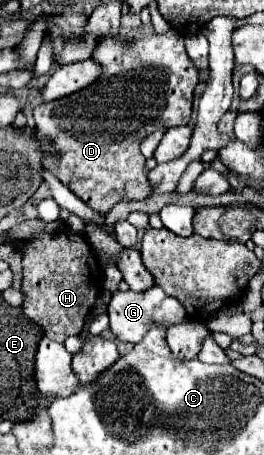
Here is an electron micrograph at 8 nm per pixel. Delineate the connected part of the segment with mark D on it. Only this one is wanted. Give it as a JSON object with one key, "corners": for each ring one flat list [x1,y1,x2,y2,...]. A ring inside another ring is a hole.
{"corners":[[169,30,167,34,145,34,145,32,137,32,133,40,125,40,121,38,121,34,109,34,101,40,101,46,97,46,97,54,93,54,95,62,101,66,101,78,97,78,93,84,89,84,87,88,71,94,71,96,65,96,61,100,53,100,49,104,39,104,35,110,33,110,33,118,35,118,35,136,41,138,41,140,47,140,51,142,55,150,55,154,45,154,43,156,43,166,53,172,73,194,77,194,89,208,101,212,101,214,107,214,109,208,113,208,117,202,121,200,141,200,141,198,147,198,151,196,151,182,147,178,147,174,131,174,131,156,137,156,141,154,139,152,139,146,143,142,143,138,157,130,157,126,175,126,175,124,187,124,191,120,191,102,193,102,193,90,197,86,197,72,195,72,195,66,191,62,191,58,187,56,185,52,185,44,183,44,183,36,177,32,177,30]]}

